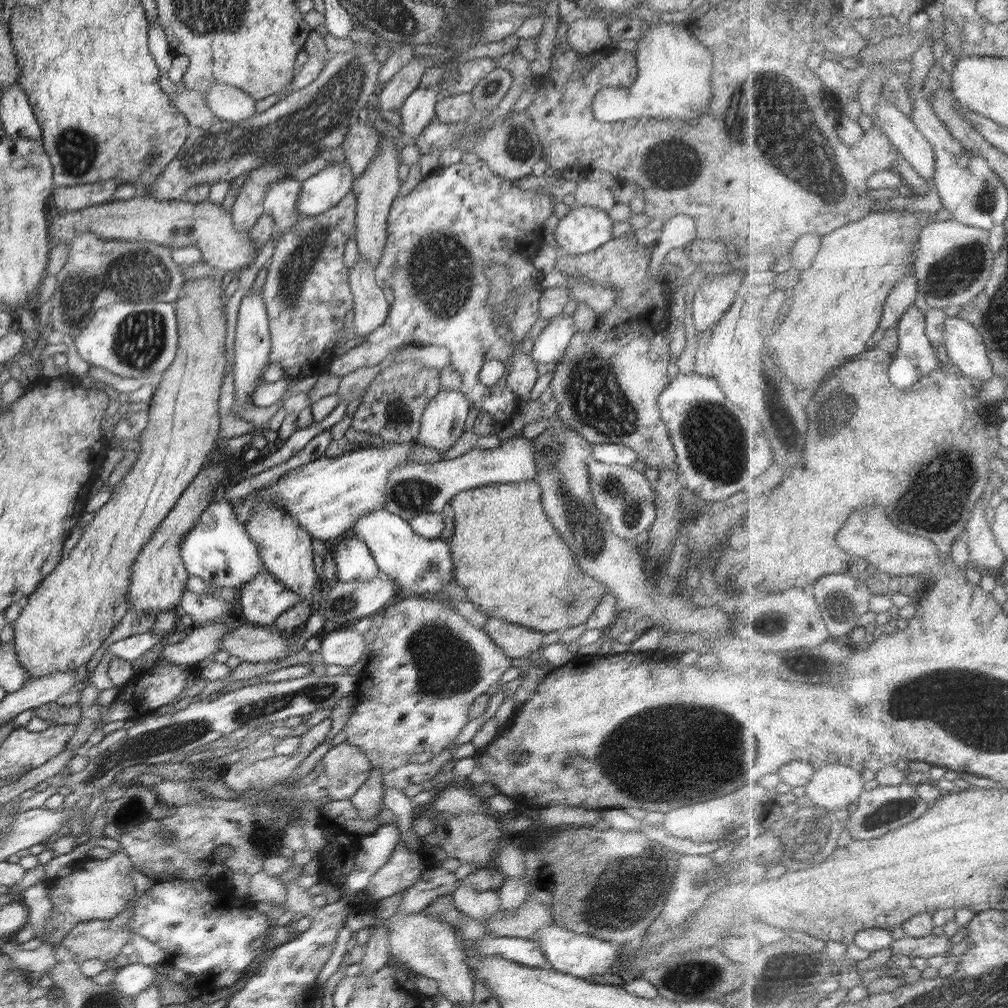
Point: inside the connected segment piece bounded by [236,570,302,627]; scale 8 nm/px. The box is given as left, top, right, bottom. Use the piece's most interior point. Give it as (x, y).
(262, 599)

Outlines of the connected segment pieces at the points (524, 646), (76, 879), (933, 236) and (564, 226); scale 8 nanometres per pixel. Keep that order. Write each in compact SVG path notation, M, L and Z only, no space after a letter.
M489 617L483 629L511 659L528 659L532 652L543 648L544 633L501 618Z
M118 850L106 860L89 858L71 874L53 880L51 900L58 909L58 914L54 923L54 932L46 936L46 941L52 942L52 946L61 944L63 938L79 922L110 920L123 912L128 904L132 904L134 901L135 882L130 872L132 866L129 856Z
M954 218L926 226L920 240L917 276L929 308L964 308L973 302L988 287L998 255L990 244L990 230L971 227Z
M581 206L572 209L554 230L556 242L565 254L588 254L612 239L613 220L607 212Z

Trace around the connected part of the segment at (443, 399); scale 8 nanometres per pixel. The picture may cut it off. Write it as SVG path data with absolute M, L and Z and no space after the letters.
M440 390L421 417L418 442L437 451L450 450L464 433L470 409L459 390Z

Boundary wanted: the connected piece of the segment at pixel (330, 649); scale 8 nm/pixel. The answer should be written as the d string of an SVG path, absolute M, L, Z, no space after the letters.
M351 626L332 631L321 636L321 647L318 659L325 665L338 664L350 668L366 653L367 643L364 635L356 632Z

